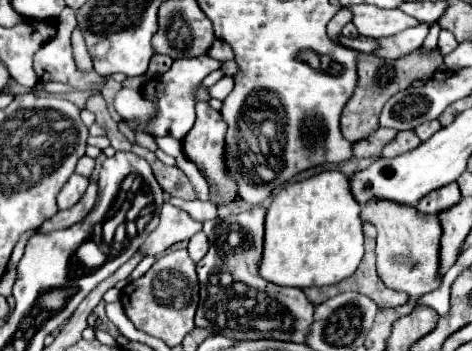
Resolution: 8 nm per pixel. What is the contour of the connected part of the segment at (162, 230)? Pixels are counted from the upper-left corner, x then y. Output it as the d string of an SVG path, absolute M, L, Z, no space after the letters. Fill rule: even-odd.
M165 202L157 230L149 234L149 238L143 242L139 252L143 252L143 256L159 256L175 242L189 240L199 230L201 230L201 224L191 220L191 216L185 210Z

